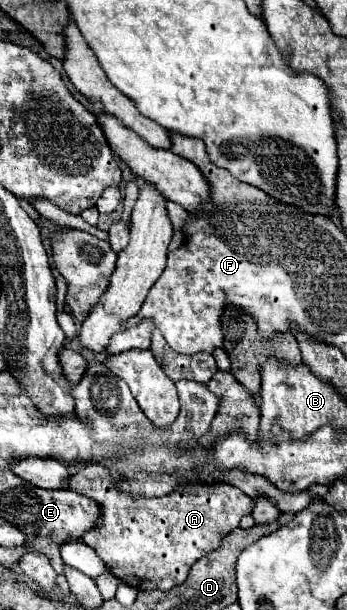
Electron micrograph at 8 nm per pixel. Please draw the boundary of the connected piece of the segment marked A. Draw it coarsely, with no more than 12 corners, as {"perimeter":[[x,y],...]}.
{"perimeter":[[101,465],[83,541],[139,591],[169,591],[251,515],[229,483],[131,497]]}

